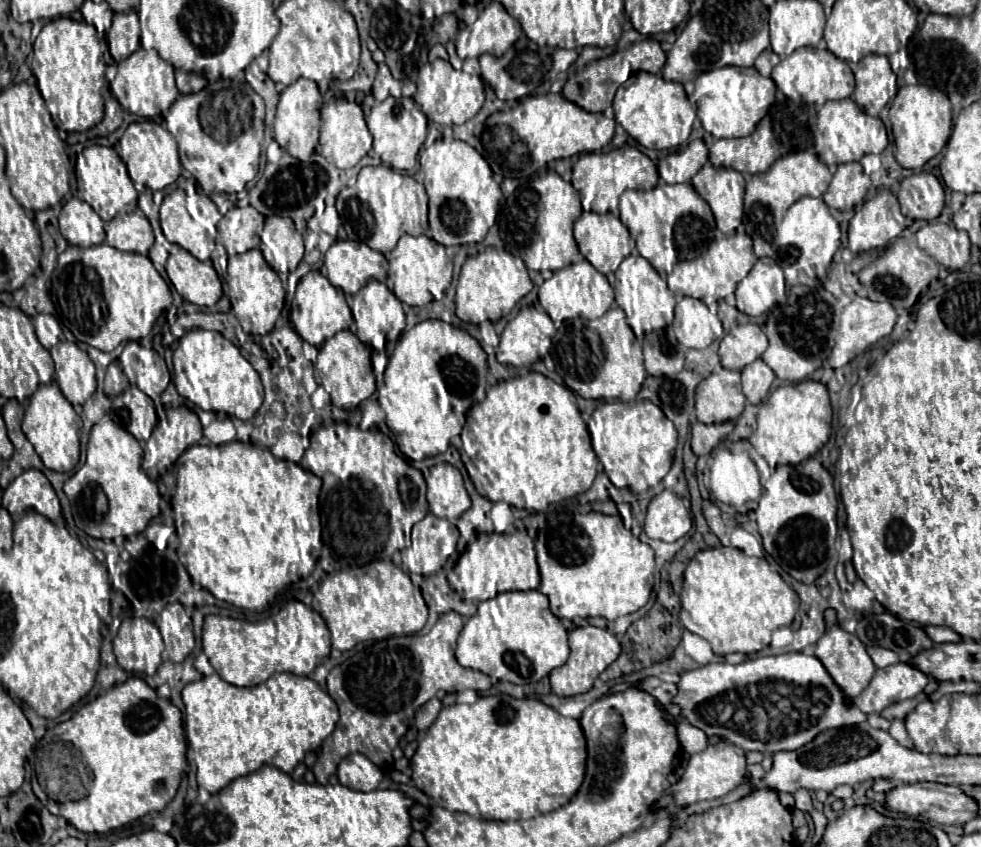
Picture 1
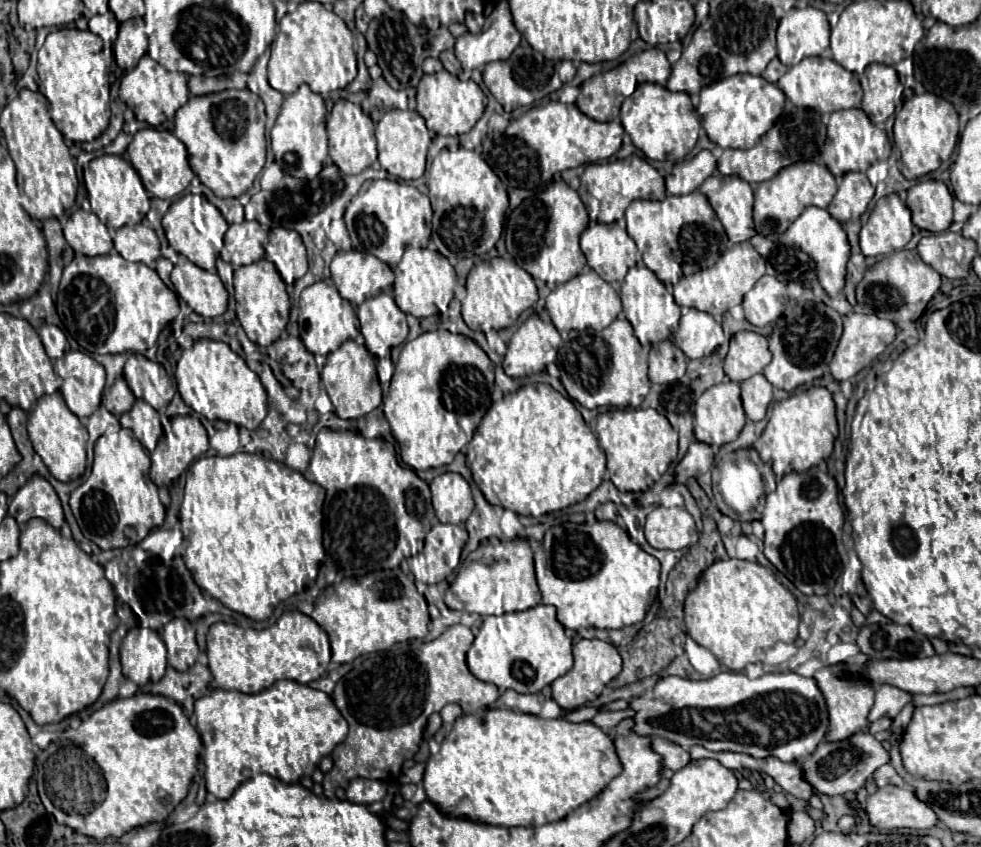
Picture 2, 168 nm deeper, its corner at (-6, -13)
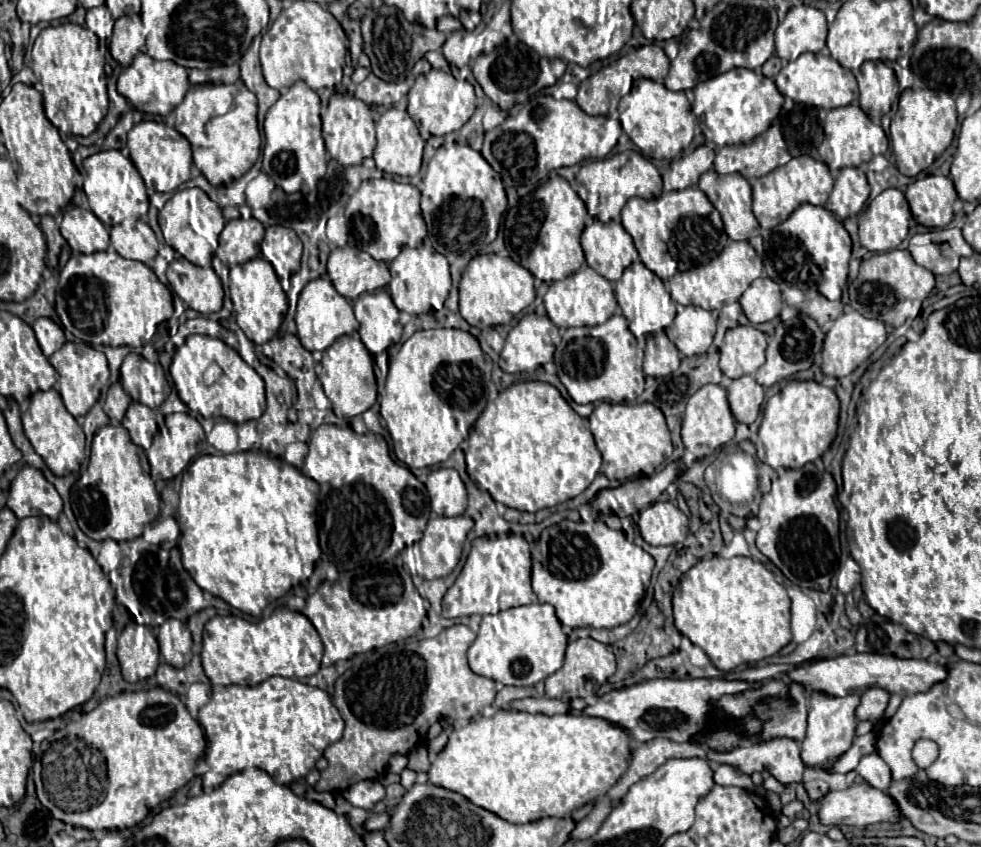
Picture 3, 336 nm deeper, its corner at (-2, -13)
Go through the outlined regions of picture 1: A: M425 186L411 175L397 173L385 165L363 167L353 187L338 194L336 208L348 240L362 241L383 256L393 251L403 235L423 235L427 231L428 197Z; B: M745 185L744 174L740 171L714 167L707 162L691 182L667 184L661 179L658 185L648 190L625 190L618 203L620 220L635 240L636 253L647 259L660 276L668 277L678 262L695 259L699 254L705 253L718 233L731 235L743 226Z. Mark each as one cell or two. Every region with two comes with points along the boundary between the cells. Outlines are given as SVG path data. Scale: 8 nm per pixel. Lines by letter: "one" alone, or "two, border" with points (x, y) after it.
A: one
B: two, border (690, 182), (695, 191), (708, 205), (713, 215), (717, 233)

